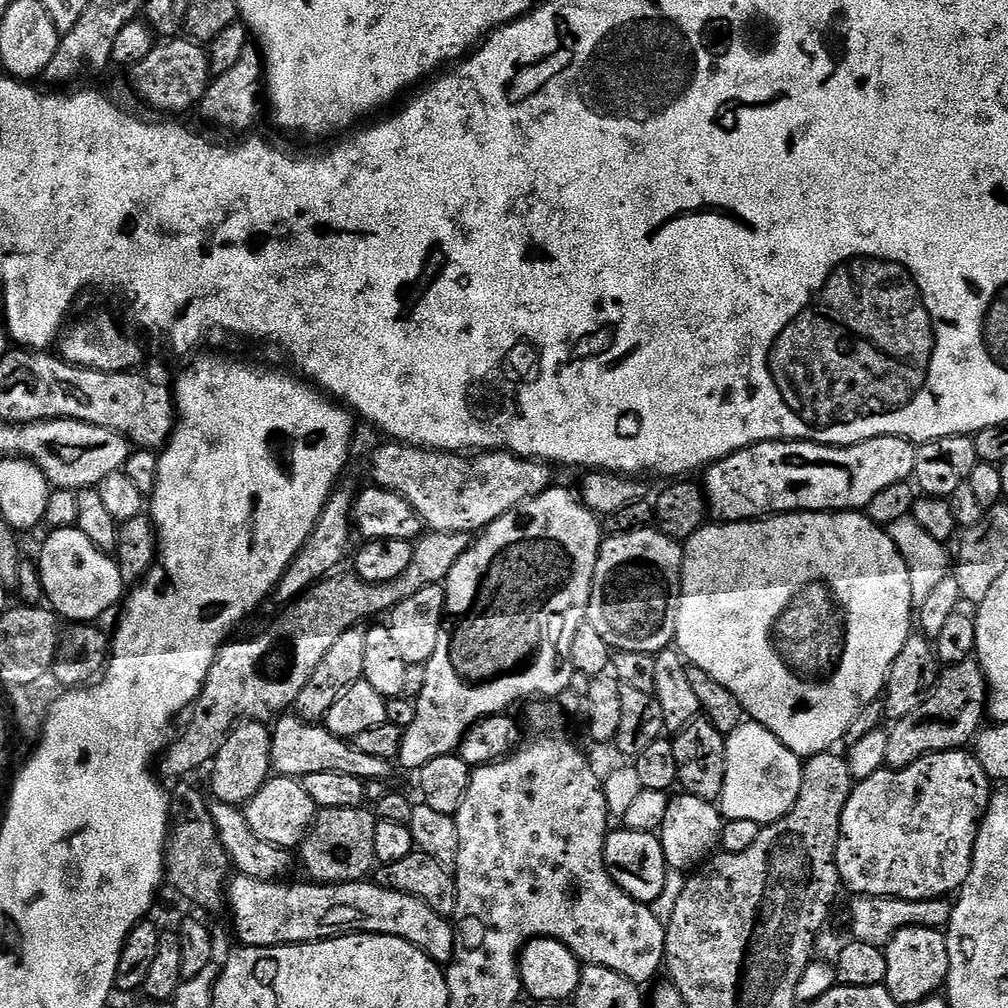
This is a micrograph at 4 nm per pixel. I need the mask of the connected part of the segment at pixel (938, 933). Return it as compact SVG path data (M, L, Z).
M907 928L897 934L891 942L884 948L884 957L886 958L886 978L884 979L884 987L890 990L890 994L902 1006L911 1006L914 1002L922 1002L927 996L935 996L948 983L948 971L950 970L950 954L948 953L948 937L941 929L938 928Z

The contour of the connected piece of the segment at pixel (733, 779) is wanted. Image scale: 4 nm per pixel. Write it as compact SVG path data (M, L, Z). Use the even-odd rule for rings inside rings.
M746 722L738 730L727 733L726 778L718 801L725 821L747 818L760 825L783 818L794 806L798 790L802 790L804 765L770 729L755 722Z

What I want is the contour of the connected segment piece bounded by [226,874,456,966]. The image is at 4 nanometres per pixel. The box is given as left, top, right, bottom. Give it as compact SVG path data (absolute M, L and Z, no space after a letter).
M235 875L227 885L226 900L232 912L237 940L243 947L273 948L279 944L310 944L313 940L330 940L354 932L369 932L379 936L393 936L410 942L418 950L441 966L452 963L456 955L456 930L453 921L438 914L418 898L410 894L398 894L398 890L386 890L381 884L364 880L343 884L317 884L303 882L292 886L285 882L252 879Z

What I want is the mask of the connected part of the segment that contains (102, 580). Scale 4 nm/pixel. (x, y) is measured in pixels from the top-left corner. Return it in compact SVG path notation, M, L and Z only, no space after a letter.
M54 528L47 534L49 536L45 538L40 556L38 555L38 567L47 603L65 621L99 621L99 616L110 611L116 603L117 607L125 595L126 585L119 564L109 553L96 548L80 528Z

